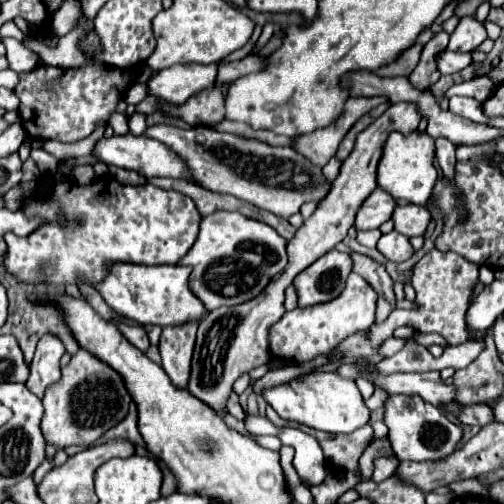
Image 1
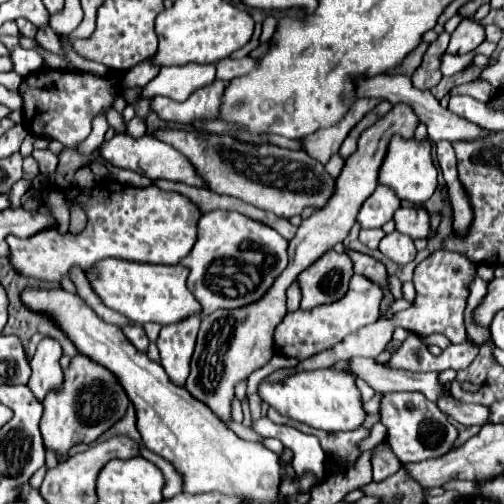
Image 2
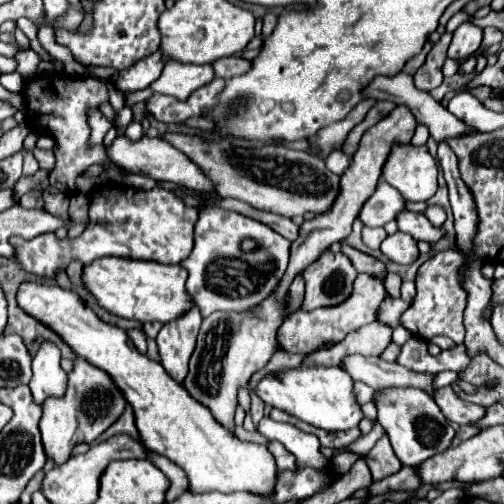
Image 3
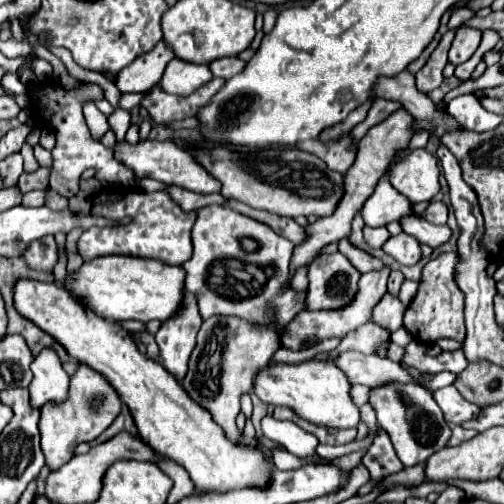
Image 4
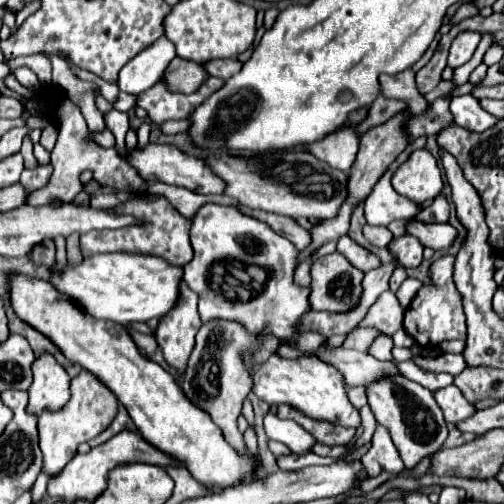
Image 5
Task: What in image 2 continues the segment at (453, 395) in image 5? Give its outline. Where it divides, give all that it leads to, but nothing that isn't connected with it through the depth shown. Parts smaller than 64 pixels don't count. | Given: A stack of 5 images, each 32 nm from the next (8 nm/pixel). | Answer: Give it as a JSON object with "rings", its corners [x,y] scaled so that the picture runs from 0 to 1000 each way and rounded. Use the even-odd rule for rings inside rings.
{"rings":[[[889,786],[889,794],[869,794],[869,810],[877,817],[885,817],[889,825],[897,825],[905,837],[921,841],[921,845],[960,845],[972,829],[972,810],[968,806],[952,806],[952,802],[921,802],[901,794],[897,786]]]}

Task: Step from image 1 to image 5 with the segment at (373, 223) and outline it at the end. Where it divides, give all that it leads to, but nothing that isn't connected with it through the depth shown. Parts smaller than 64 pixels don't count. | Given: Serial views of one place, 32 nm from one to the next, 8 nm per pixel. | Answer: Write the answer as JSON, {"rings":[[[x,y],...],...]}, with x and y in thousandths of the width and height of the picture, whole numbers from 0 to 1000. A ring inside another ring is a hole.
{"rings":[[[794,313],[750,357],[738,385],[722,401],[722,433],[734,448],[770,448],[778,437],[810,437],[833,421],[829,405],[821,405],[806,389],[794,389],[778,373],[774,353],[778,353],[778,337],[786,333],[786,325],[794,325]]]}

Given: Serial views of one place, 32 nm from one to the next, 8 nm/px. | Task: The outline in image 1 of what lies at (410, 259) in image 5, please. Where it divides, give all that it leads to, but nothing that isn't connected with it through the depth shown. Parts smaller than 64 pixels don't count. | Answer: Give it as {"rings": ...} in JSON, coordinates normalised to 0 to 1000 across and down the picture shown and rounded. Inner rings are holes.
{"rings":[[[786,456],[770,460],[770,464],[758,464],[754,476],[750,476],[750,496],[770,512],[770,516],[782,516],[782,520],[802,520],[810,516],[817,504],[821,504],[821,492],[813,488],[810,472]]]}

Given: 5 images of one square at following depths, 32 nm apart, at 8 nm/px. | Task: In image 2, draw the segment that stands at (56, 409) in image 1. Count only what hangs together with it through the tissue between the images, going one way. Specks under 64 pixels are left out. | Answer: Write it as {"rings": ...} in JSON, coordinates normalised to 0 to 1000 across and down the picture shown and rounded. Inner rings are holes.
{"rings":[[[151,702],[139,726],[127,734],[127,758],[115,774],[103,774],[83,794],[87,825],[79,833],[79,857],[87,865],[91,889],[89,921],[93,931],[115,921],[111,901],[131,901],[147,881],[183,881],[214,849],[222,849],[246,821],[258,802],[250,774],[234,750],[206,726],[187,714],[175,714],[167,702]],[[111,897],[111,901],[107,901]]]}

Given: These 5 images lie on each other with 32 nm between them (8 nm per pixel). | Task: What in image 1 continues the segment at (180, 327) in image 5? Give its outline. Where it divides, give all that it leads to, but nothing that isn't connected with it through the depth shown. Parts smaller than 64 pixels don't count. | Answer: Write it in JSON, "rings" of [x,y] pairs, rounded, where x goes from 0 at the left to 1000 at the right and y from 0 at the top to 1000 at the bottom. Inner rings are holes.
{"rings":[[[365,643],[365,651],[325,651],[317,671],[321,730],[337,746],[341,762],[357,774],[373,770],[377,710],[385,690],[393,643]]]}

